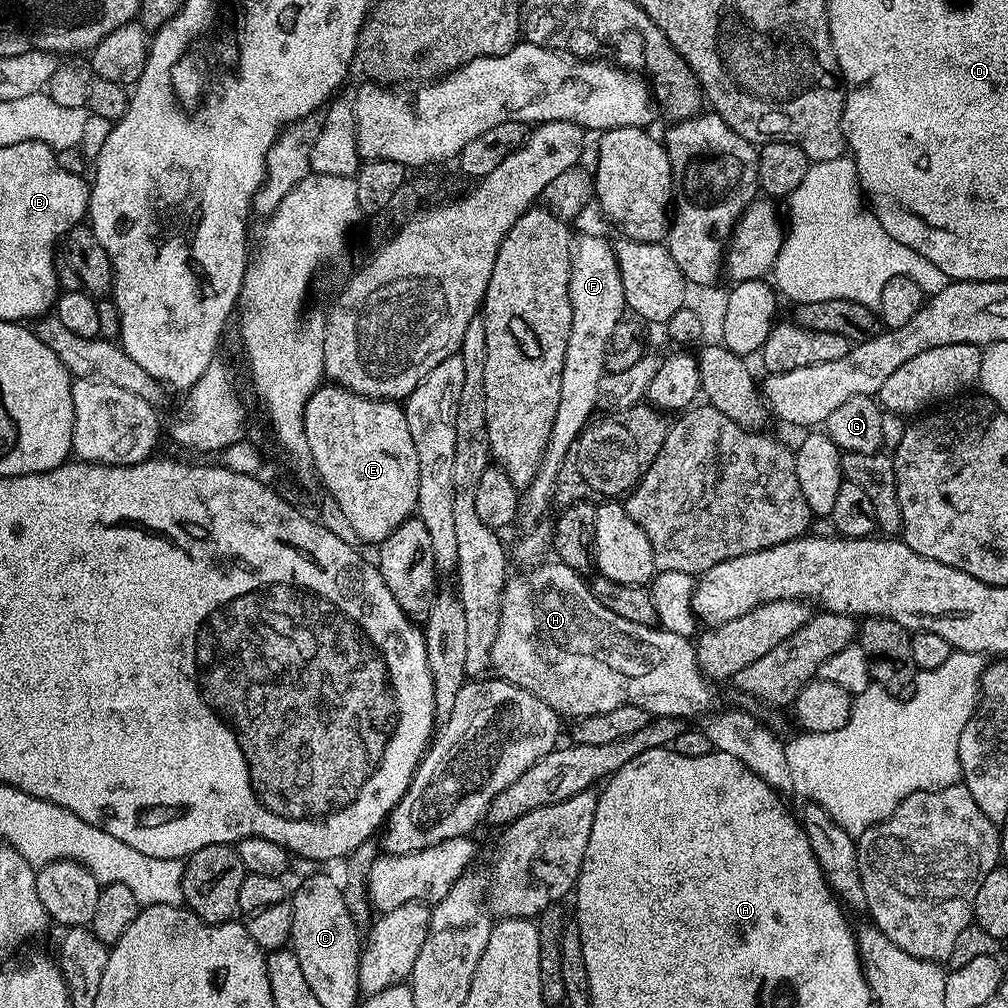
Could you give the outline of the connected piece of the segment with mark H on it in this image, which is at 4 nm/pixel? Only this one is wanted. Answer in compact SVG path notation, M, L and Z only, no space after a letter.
M559 562L541 563L539 566L533 567L531 570L524 570L521 576L516 576L507 581L504 586L504 592L500 596L500 621L498 622L498 634L494 638L494 646L492 647L492 663L491 667L496 668L495 675L502 680L509 680L514 686L530 690L530 694L534 694L538 698L542 698L542 702L546 702L546 706L553 708L561 718L579 718L581 716L593 716L594 714L606 714L606 710L614 710L618 706L626 706L633 704L639 708L644 708L653 717L657 716L680 716L683 718L691 718L695 712L700 712L712 700L712 692L709 681L698 666L696 658L696 645L689 637L682 634L674 634L673 632L665 632L656 626L647 624L635 624L635 622L626 622L626 618L618 618L618 614L614 614L611 610L606 610L598 602L598 598L594 598L591 587L584 584L585 577L581 573L575 572L570 566Z

